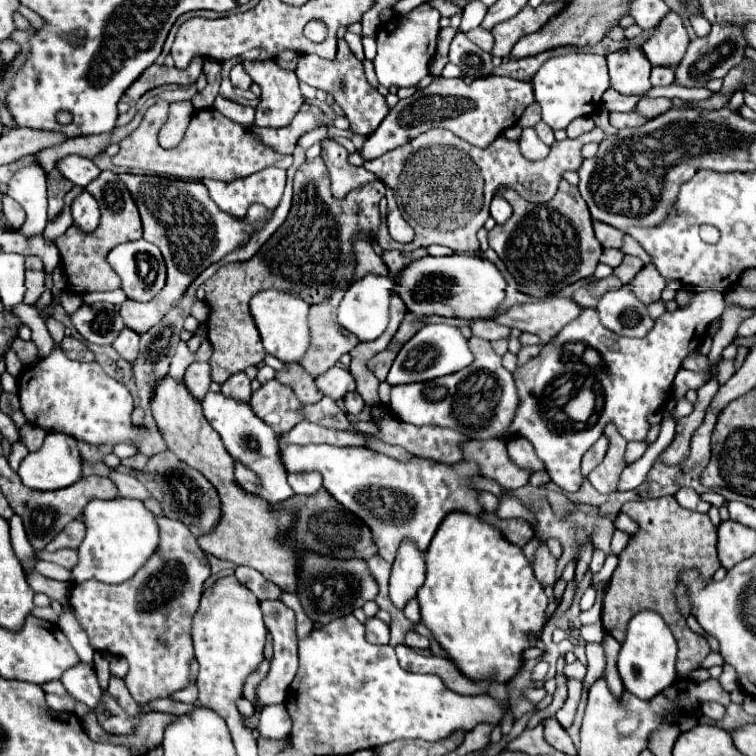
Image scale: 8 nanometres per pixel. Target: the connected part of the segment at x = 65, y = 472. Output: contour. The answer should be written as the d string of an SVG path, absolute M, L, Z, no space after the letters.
M48 433L48 437L44 439L44 445L38 451L28 453L28 457L20 463L18 475L22 483L30 489L56 491L76 483L80 479L80 471L82 471L82 463L80 463L80 453L76 447L76 439L64 433Z

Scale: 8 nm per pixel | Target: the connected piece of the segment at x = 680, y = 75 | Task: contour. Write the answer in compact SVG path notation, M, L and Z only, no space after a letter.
M712 25L712 31L706 37L690 41L684 59L676 67L676 83L684 87L704 87L706 81L714 77L726 77L732 67L744 61L746 45L742 25Z

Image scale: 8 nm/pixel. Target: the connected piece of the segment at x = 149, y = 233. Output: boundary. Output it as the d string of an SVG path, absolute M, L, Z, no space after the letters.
M120 175L120 181L130 191L144 225L144 239L152 241L164 255L168 267L168 281L166 287L150 301L124 301L120 307L120 317L124 325L138 335L158 325L168 309L184 297L188 285L212 263L218 263L224 255L238 249L240 243L246 243L254 235L254 223L264 219L268 209L264 205L252 205L248 209L246 219L238 221L228 213L220 211L218 205L208 197L208 189L200 181L178 181L166 177L152 177L152 175Z

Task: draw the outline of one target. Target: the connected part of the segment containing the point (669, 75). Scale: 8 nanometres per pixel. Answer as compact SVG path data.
M654 67L650 81L652 85L670 85L674 81L674 67Z

